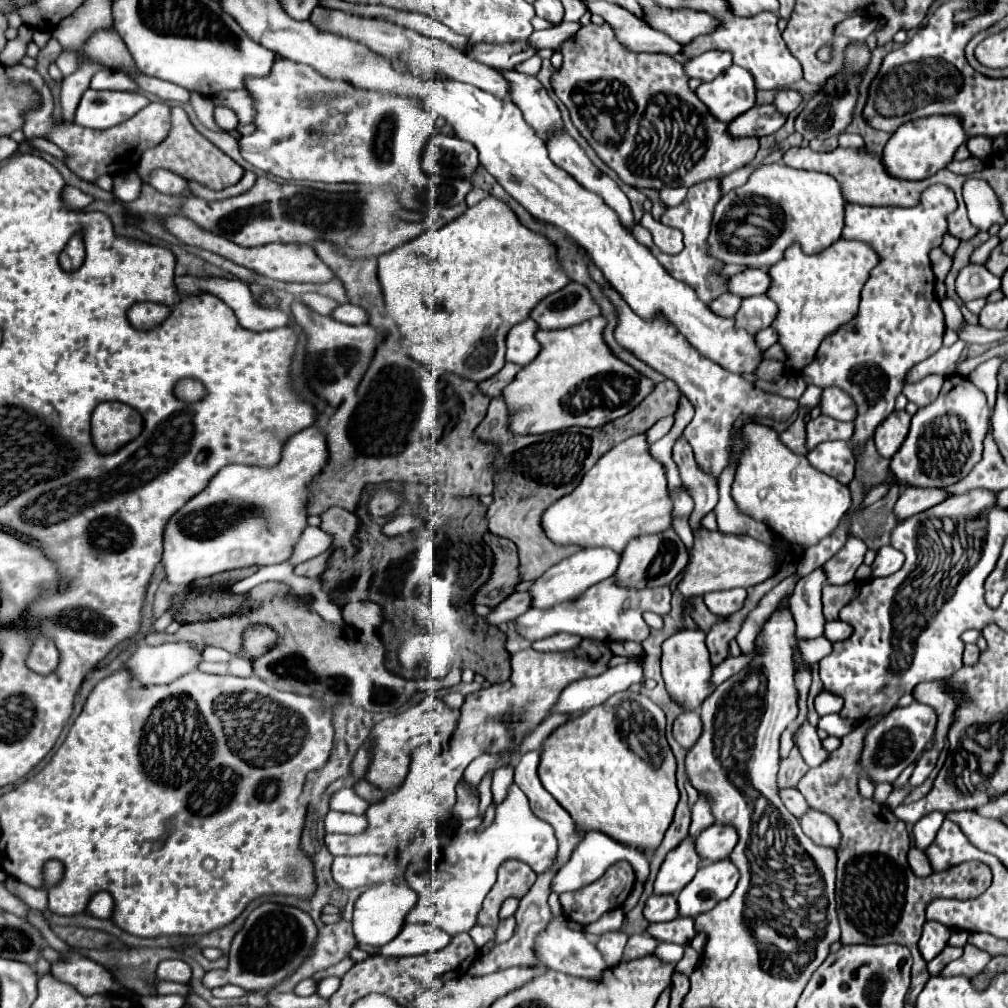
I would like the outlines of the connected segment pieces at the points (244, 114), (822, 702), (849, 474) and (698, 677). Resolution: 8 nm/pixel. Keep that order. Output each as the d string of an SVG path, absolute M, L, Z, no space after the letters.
M238 89L238 91L220 91L218 95L214 95L212 101L214 101L214 105L222 105L222 107L232 109L240 123L252 123L254 101L252 101L252 97L244 89Z
M822 691L818 697L816 697L816 711L818 715L828 715L828 713L840 713L842 711L842 703L844 699L830 693L830 691Z
M842 440L820 443L814 451L810 451L808 461L826 475L832 475L840 483L848 486L854 478L855 458L848 443Z
M680 631L664 641L662 645L662 677L666 683L666 691L682 709L696 711L706 697L714 693L714 685L710 683L712 677L712 663L708 657L708 649L704 643L702 631Z

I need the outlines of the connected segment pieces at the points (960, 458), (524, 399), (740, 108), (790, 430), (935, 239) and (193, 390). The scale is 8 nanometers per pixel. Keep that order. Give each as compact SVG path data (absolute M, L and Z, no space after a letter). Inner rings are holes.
M952 375L938 399L912 417L910 433L892 457L890 469L898 481L916 487L946 487L964 479L982 459L982 441L988 429L986 395L966 377Z
M594 317L574 327L536 333L536 339L542 341L540 355L528 363L502 393L512 415L512 433L532 435L566 427L602 427L630 413L650 395L654 381L610 351L602 337L604 327L606 319Z
M738 65L728 67L710 83L702 83L696 95L710 107L710 113L724 123L730 123L730 119L736 119L756 105L754 77Z
M799 407L797 419L780 434L781 441L795 454L806 455L806 425L804 416L810 412L809 408Z
M944 185L928 187L922 201L914 207L866 207L858 203L846 205L846 225L842 237L870 243L878 251L880 263L872 269L870 279L862 289L858 317L822 341L814 361L802 369L802 377L808 385L818 385L822 389L840 387L856 401L858 417L854 421L856 433L850 441L852 447L862 445L874 433L874 429L894 411L894 401L906 385L908 371L942 347L942 337L946 331L944 311L934 295L934 273L928 253L930 249L940 247L942 235L948 229L946 215L950 215L956 205L958 203L954 191Z
M182 379L178 385L176 385L176 391L174 395L178 399L182 399L184 403L190 403L190 401L200 401L206 397L206 389L200 381L196 379Z

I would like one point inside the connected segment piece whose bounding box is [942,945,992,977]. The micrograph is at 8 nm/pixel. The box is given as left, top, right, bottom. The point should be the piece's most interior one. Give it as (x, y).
(974, 960)

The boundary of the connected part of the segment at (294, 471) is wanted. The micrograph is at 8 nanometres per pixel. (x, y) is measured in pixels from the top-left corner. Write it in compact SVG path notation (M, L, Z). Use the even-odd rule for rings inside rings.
M308 427L290 437L282 449L282 459L274 467L244 467L230 465L220 469L208 487L192 497L166 525L164 531L164 569L166 579L174 585L192 583L196 579L212 577L222 571L248 567L248 565L274 565L290 557L294 543L308 525L306 505L310 499L310 483L320 475L328 461L326 435L318 427Z

